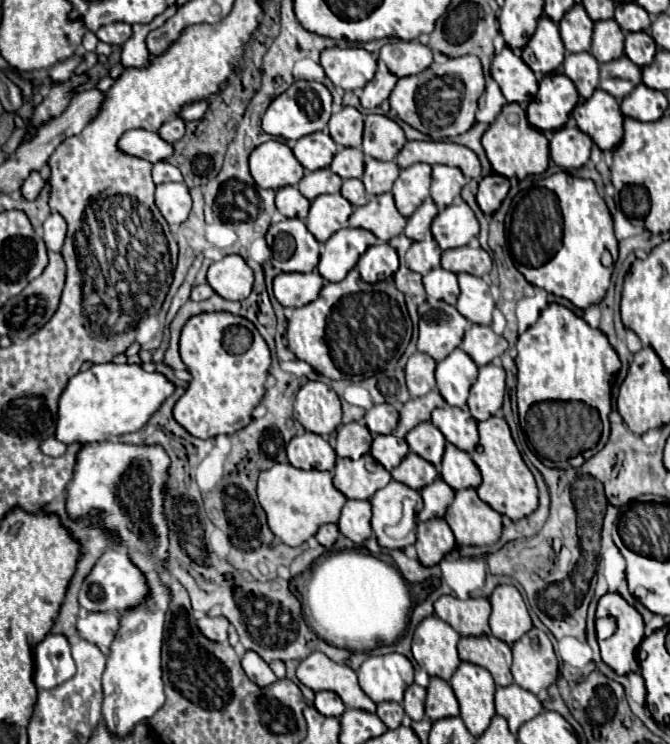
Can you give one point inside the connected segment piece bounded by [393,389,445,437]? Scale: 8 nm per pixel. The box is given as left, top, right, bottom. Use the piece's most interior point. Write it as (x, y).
(415, 411)

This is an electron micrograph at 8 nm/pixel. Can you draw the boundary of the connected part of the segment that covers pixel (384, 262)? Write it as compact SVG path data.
M387 243L373 245L371 249L367 249L367 253L363 253L363 257L359 257L357 263L357 271L367 283L389 279L397 273L397 269L399 269L399 257L395 249L389 247Z

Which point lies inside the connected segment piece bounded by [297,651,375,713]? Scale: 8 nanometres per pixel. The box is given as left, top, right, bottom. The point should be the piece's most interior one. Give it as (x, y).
(318, 672)

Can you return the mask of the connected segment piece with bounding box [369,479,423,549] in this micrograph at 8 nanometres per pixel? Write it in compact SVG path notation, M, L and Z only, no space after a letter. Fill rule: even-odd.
M391 479L389 485L385 485L383 489L379 489L369 503L373 505L373 517L371 517L371 527L373 533L377 535L377 543L385 549L403 549L411 543L415 543L415 537L403 537L403 539L393 539L385 533L385 527L389 525L397 525L401 519L401 501L409 497L413 501L417 501L417 505L423 505L423 499L419 495L419 491Z

